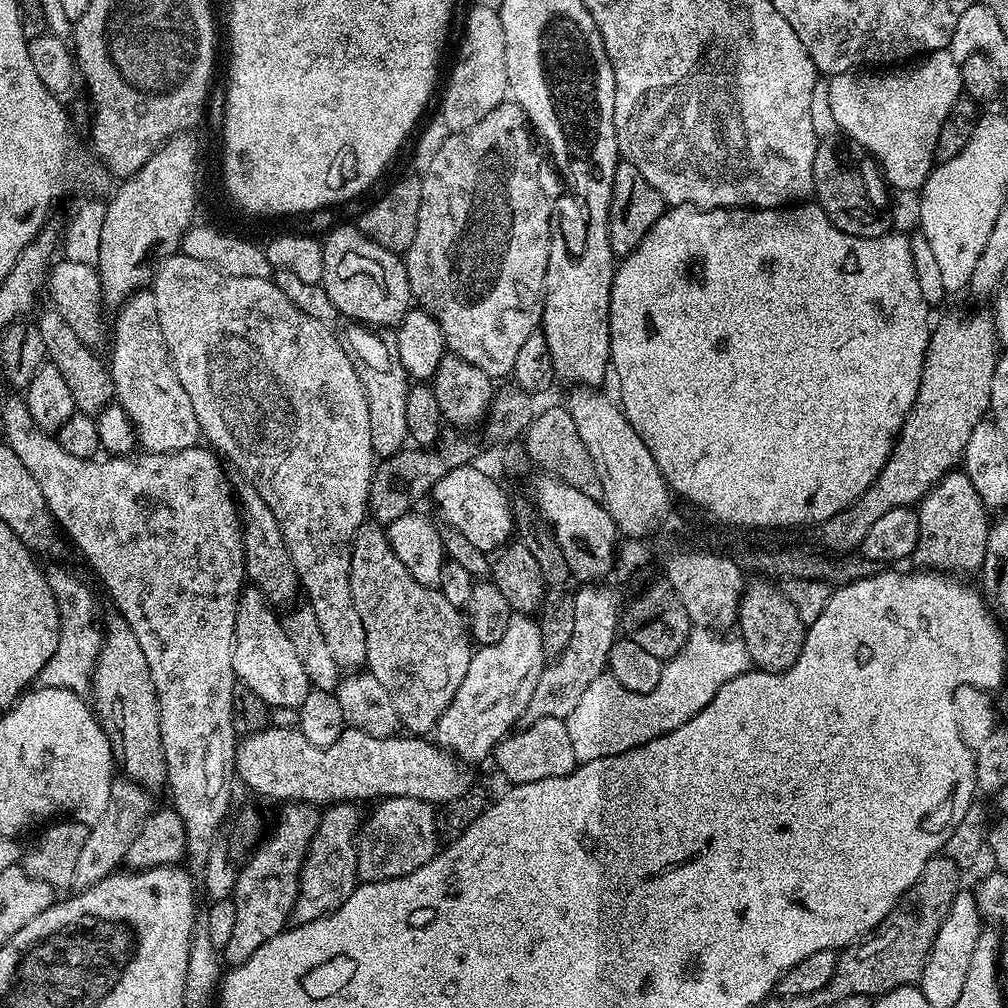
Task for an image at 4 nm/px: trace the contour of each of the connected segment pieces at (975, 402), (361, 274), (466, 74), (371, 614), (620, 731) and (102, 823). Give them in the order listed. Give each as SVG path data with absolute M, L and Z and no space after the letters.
M960 312L935 321L928 337L924 369L910 414L904 419L886 466L846 510L819 525L820 540L832 554L855 553L866 533L889 510L919 505L925 494L963 461L966 442L992 407L992 383L998 363L996 322L984 312Z
M344 224L341 228L334 229L328 237L323 237L322 243L322 287L330 302L334 302L341 314L348 316L352 322L375 326L380 330L398 326L414 304L407 263L397 253L378 246L378 242L371 240L359 227L353 225L351 228L350 225Z
M476 4L468 12L464 20L464 37L460 40L460 53L456 56L456 65L448 76L448 85L444 88L444 101L440 104L440 112L444 115L444 124L449 133L464 132L470 126L482 122L490 110L505 103L509 95L506 78L506 34L502 34L502 18L495 7L488 4Z
M375 522L361 524L354 538L350 562L350 594L354 598L358 618L362 618L362 626L366 626L367 671L378 678L378 682L382 682L386 693L390 694L401 725L409 733L431 733L443 712L450 706L458 686L462 684L474 651L469 626L461 609L450 606L439 587L431 588L418 582L418 578L406 570L390 546L387 531Z
M693 627L687 642L664 664L658 686L646 694L626 690L611 674L594 678L596 684L590 682L592 688L586 687L578 706L566 719L577 761L622 754L670 730L678 730L712 701L727 680L753 671L750 650L746 650L743 640L728 635L732 634Z
M113 779L110 786L110 802L106 802L106 810L102 813L102 818L98 818L98 822L94 822L89 827L86 842L82 845L82 851L78 853L78 862L72 879L72 884L77 889L83 890L94 886L94 882L113 875L124 864L130 842L134 842L138 830L144 824L144 819L153 811L154 803L152 804L148 796L151 795L133 780Z

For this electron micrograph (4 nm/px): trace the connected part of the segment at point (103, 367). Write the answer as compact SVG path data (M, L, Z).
M48 306L41 314L40 320L35 321L36 329L42 334L42 342L47 359L54 366L58 366L62 378L66 378L70 386L70 394L74 398L76 411L84 412L88 416L99 417L105 408L113 403L116 391L112 381L112 370L107 363L104 364L95 356L93 349L74 334L70 326L56 307Z

